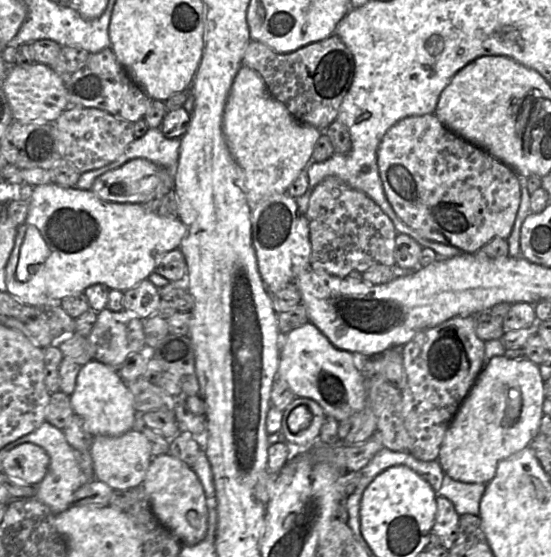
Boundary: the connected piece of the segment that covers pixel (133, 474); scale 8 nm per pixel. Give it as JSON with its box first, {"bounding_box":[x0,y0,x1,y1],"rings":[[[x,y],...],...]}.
{"bounding_box":[89,429,153,490],"rings":[[[134,429],[116,437],[94,436],[89,451],[95,478],[103,481],[113,490],[140,487],[153,458],[149,442],[143,432]]]}

